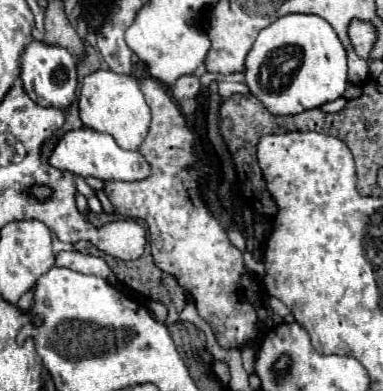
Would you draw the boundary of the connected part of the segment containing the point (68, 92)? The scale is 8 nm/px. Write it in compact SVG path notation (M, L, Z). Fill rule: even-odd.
M33 40L21 58L23 70L21 70L21 80L27 96L43 106L43 108L59 108L67 110L75 102L75 92L77 92L77 72L75 72L75 58L59 46L47 46L41 40Z

